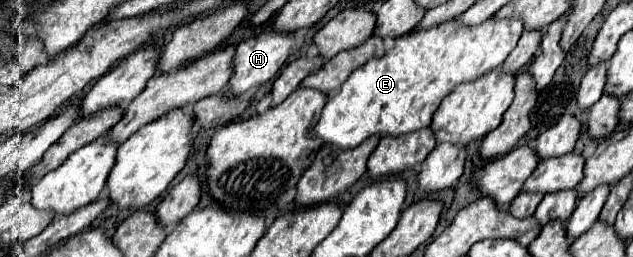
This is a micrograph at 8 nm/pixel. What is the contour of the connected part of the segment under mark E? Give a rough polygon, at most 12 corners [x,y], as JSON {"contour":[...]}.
{"contour":[[451,19],[353,71],[315,125],[353,149],[427,127],[499,67],[521,19]]}

